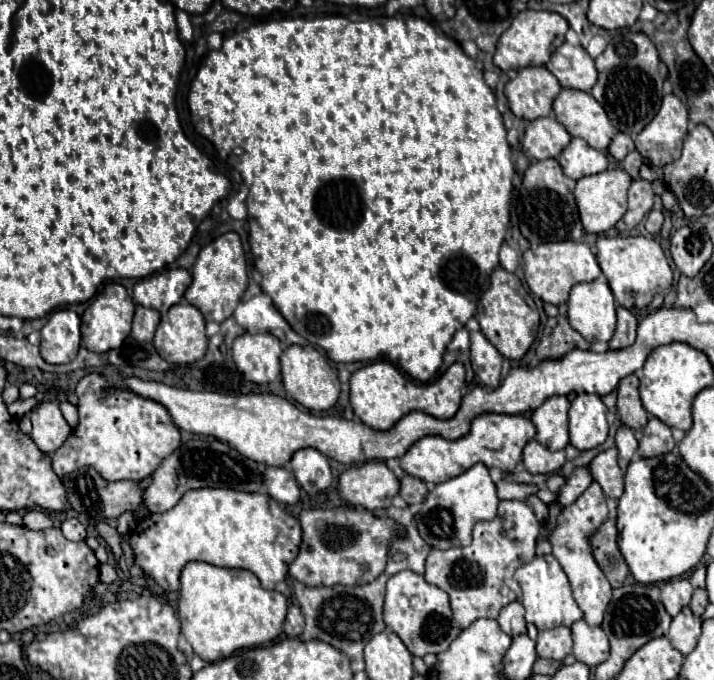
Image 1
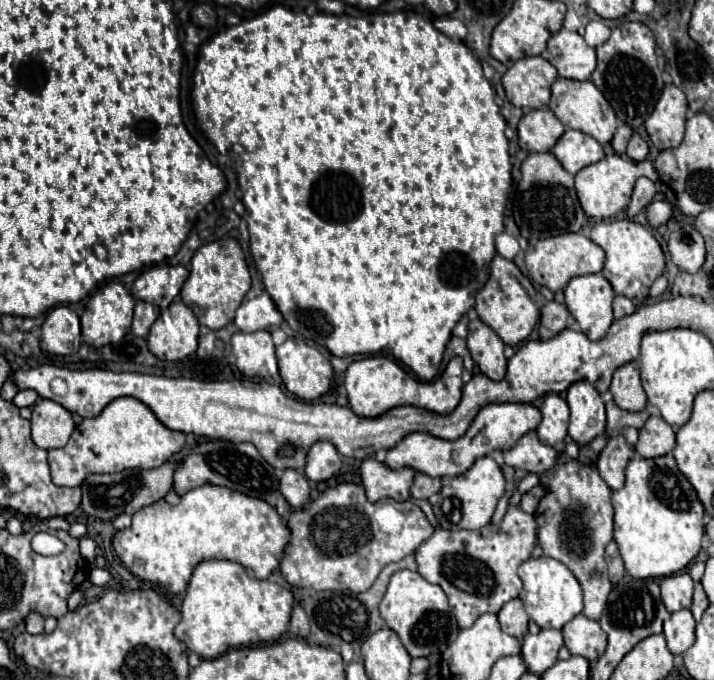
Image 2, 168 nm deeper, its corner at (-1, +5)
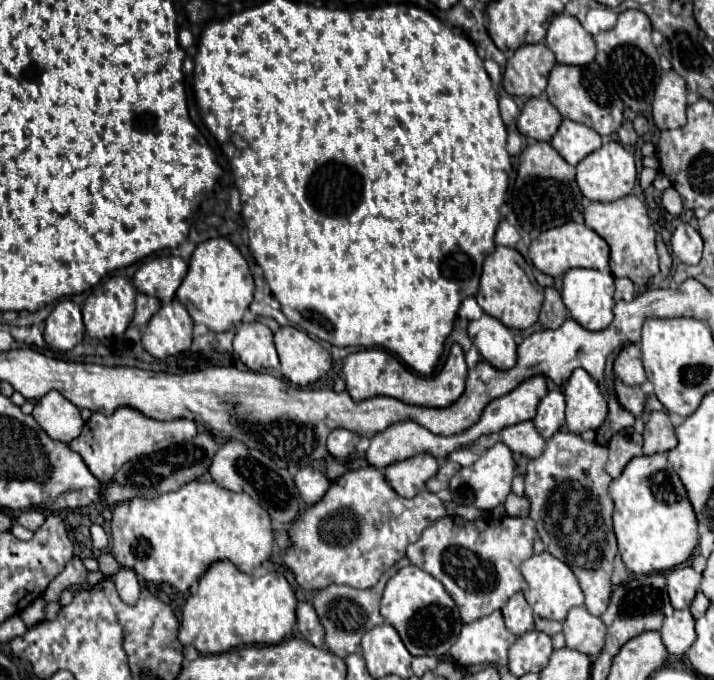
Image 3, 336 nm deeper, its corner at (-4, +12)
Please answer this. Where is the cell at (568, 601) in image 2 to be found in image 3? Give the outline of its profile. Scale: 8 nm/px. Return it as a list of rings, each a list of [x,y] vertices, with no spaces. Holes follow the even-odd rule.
[[[542,552],[542,554],[530,556],[528,560],[524,560],[522,574],[524,574],[526,584],[528,584],[528,588],[524,590],[526,602],[532,606],[534,614],[538,614],[540,618],[562,622],[570,608],[584,604],[584,592],[578,584],[578,578],[574,576],[574,572],[570,570],[568,564],[554,558],[550,552]]]

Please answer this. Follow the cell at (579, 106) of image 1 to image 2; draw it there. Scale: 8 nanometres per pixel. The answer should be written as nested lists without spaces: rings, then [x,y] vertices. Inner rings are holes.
[[[557,77],[555,83],[551,85],[551,99],[549,99],[549,109],[557,115],[557,119],[569,127],[583,131],[597,139],[601,145],[609,143],[615,135],[617,129],[617,117],[609,101],[603,97],[603,93],[591,83],[591,81],[575,81],[575,79],[565,79]]]

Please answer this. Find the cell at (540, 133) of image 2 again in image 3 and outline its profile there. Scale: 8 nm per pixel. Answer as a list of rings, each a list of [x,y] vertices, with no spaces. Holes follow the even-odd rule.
[[[530,98],[518,116],[520,134],[544,142],[552,140],[560,124],[562,124],[562,116],[548,102],[548,98]]]

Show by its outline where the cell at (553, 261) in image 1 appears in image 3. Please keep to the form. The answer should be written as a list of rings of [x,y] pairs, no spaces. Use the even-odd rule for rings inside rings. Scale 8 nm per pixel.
[[[566,222],[564,226],[550,228],[550,230],[542,232],[536,240],[532,240],[528,256],[540,272],[556,278],[556,276],[566,274],[570,268],[608,270],[608,250],[610,250],[608,244],[594,230],[590,230],[588,226],[578,224],[578,222]]]

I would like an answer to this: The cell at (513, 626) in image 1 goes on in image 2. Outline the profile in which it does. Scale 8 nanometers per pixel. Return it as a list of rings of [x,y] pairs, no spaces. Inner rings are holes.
[[[513,599],[513,601],[503,605],[503,609],[499,611],[499,623],[501,623],[501,629],[507,635],[513,635],[517,639],[525,637],[525,633],[527,633],[527,613],[525,613],[521,599]]]

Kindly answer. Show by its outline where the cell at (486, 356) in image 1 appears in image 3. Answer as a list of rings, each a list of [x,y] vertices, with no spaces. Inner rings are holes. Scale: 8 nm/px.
[[[490,314],[468,324],[468,336],[480,354],[498,370],[508,370],[516,364],[516,342],[510,328]]]

